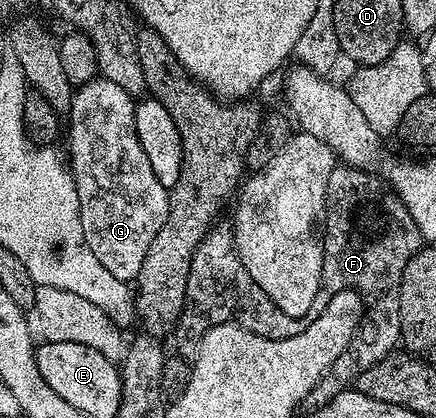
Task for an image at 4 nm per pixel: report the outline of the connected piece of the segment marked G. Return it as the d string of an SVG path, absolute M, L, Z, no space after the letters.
M98 75L85 85L76 86L73 101L67 110L67 116L69 116L69 121L67 117L69 153L73 156L71 172L79 195L79 211L81 212L85 241L89 244L89 249L95 255L95 259L99 259L99 263L103 263L103 267L107 267L107 271L111 271L111 275L115 275L115 279L126 283L132 282L139 275L139 271L143 267L143 259L147 255L147 247L151 247L151 239L155 239L155 235L159 235L159 227L163 227L163 223L169 218L169 190L163 187L163 183L159 183L159 179L155 177L155 171L151 171L147 151L143 151L143 147L139 143L139 135L135 131L135 119L133 118L134 108L135 101L130 93L123 91L123 87L119 87L119 83L111 83L105 77Z

